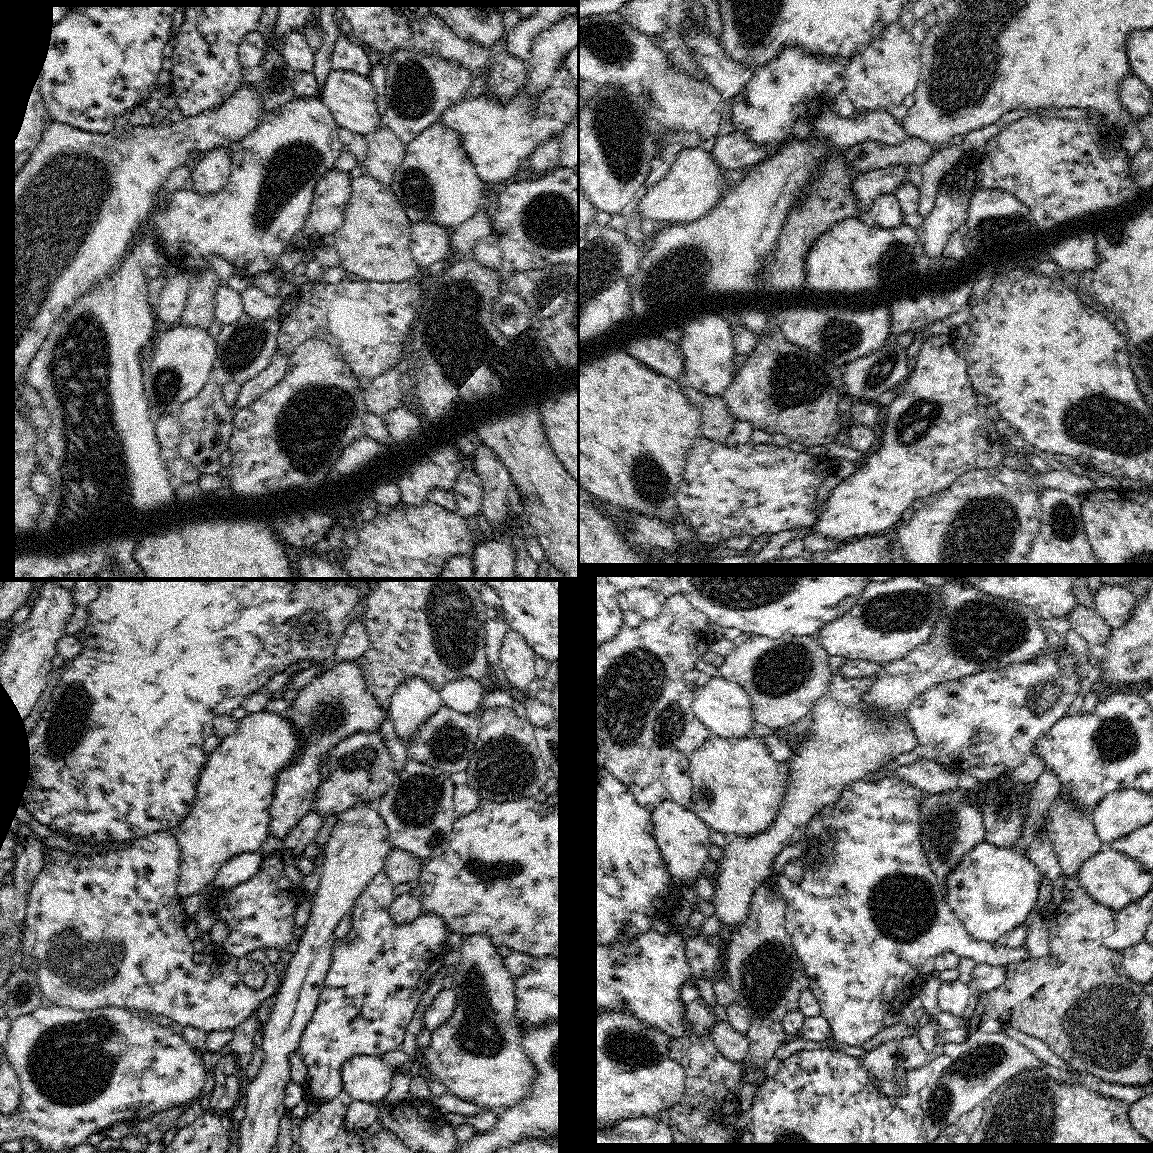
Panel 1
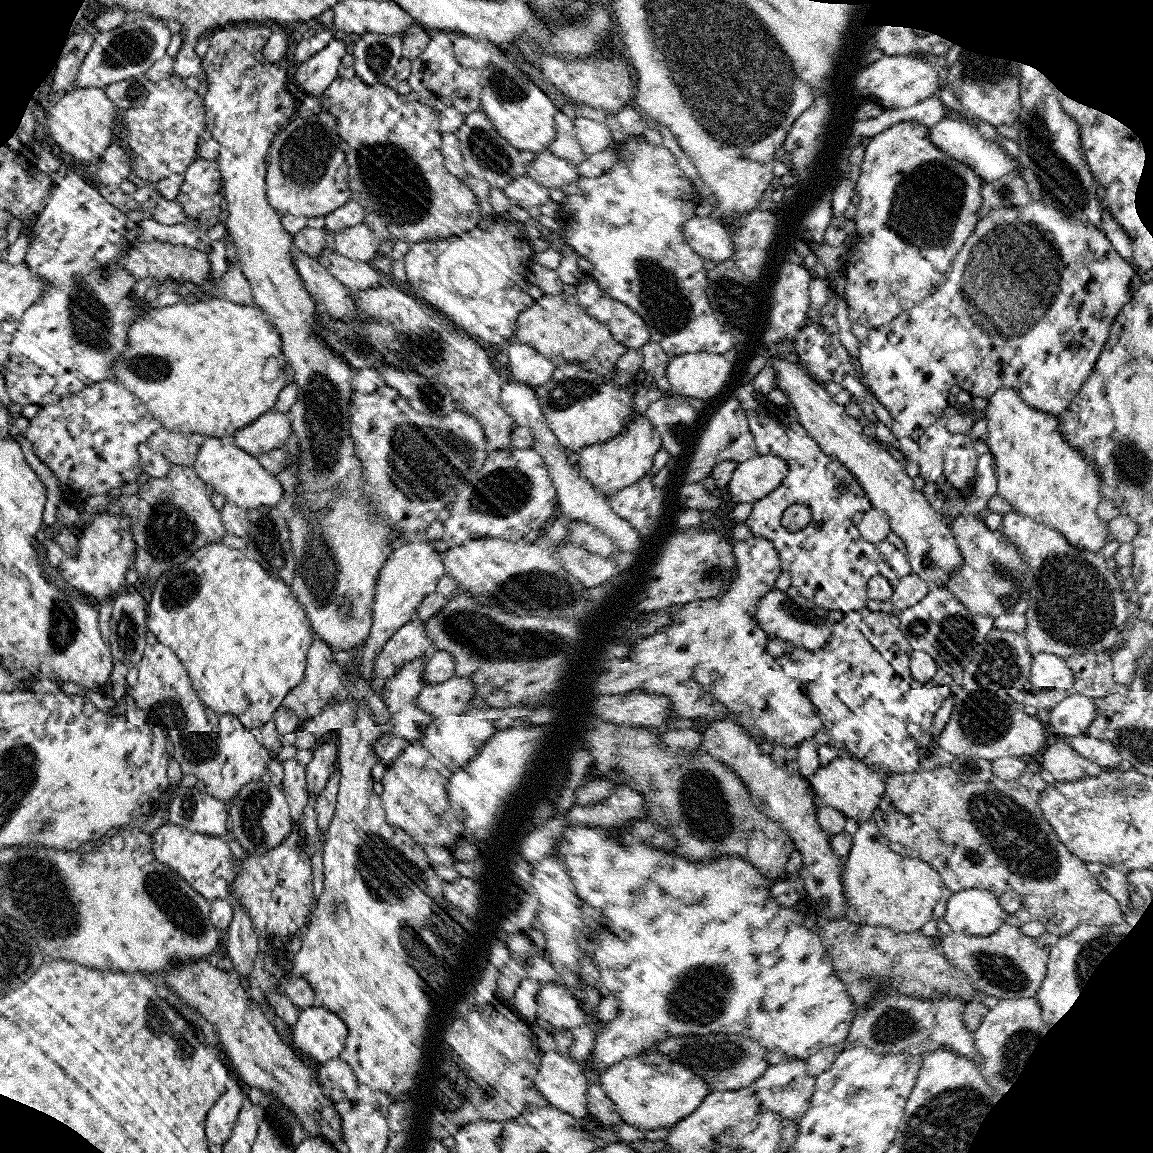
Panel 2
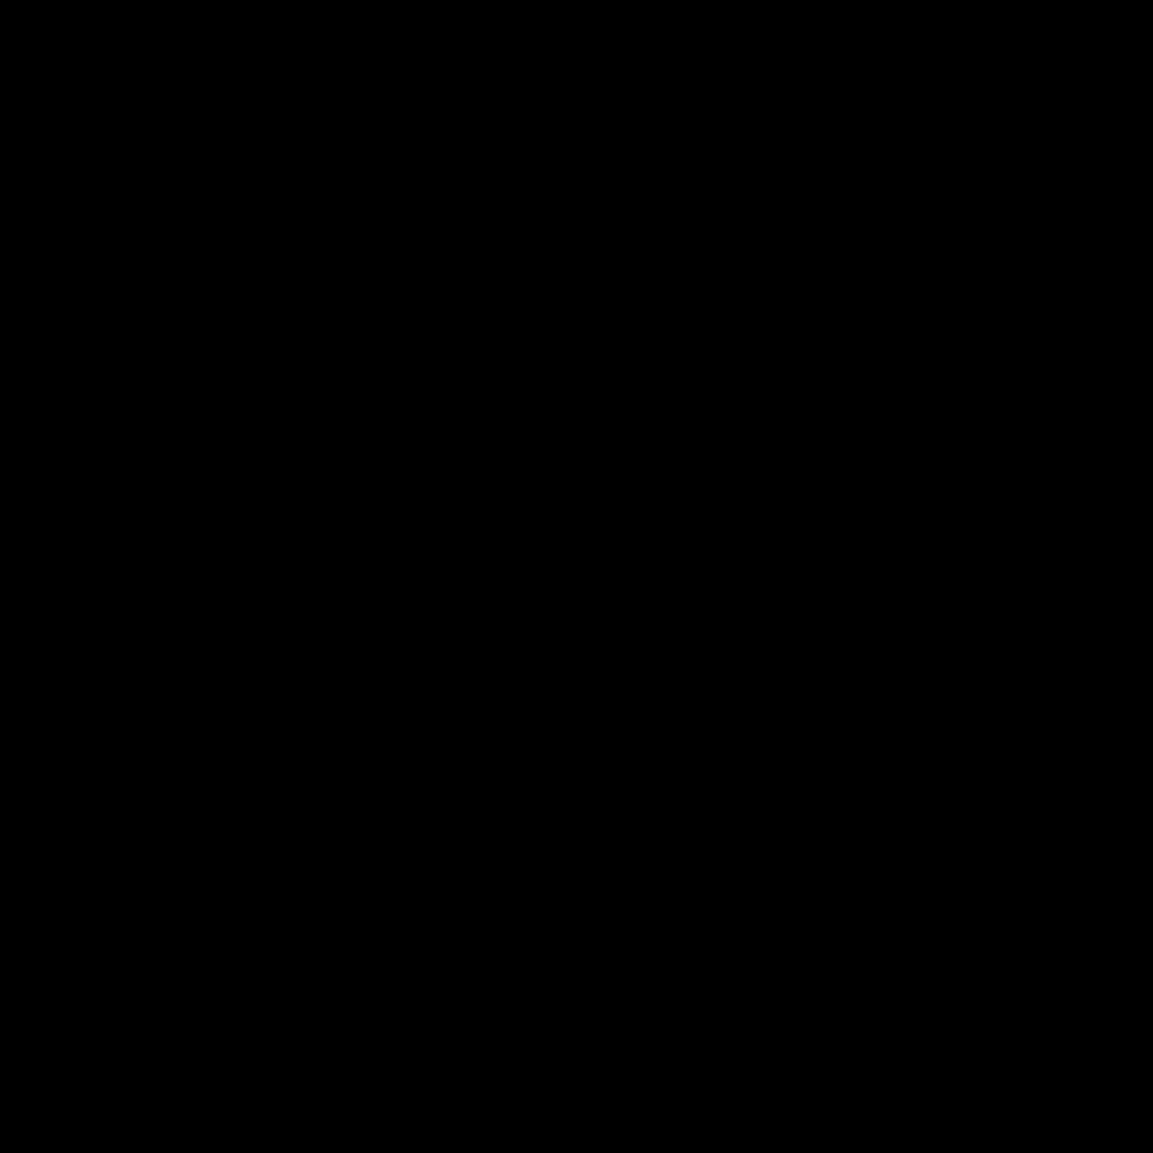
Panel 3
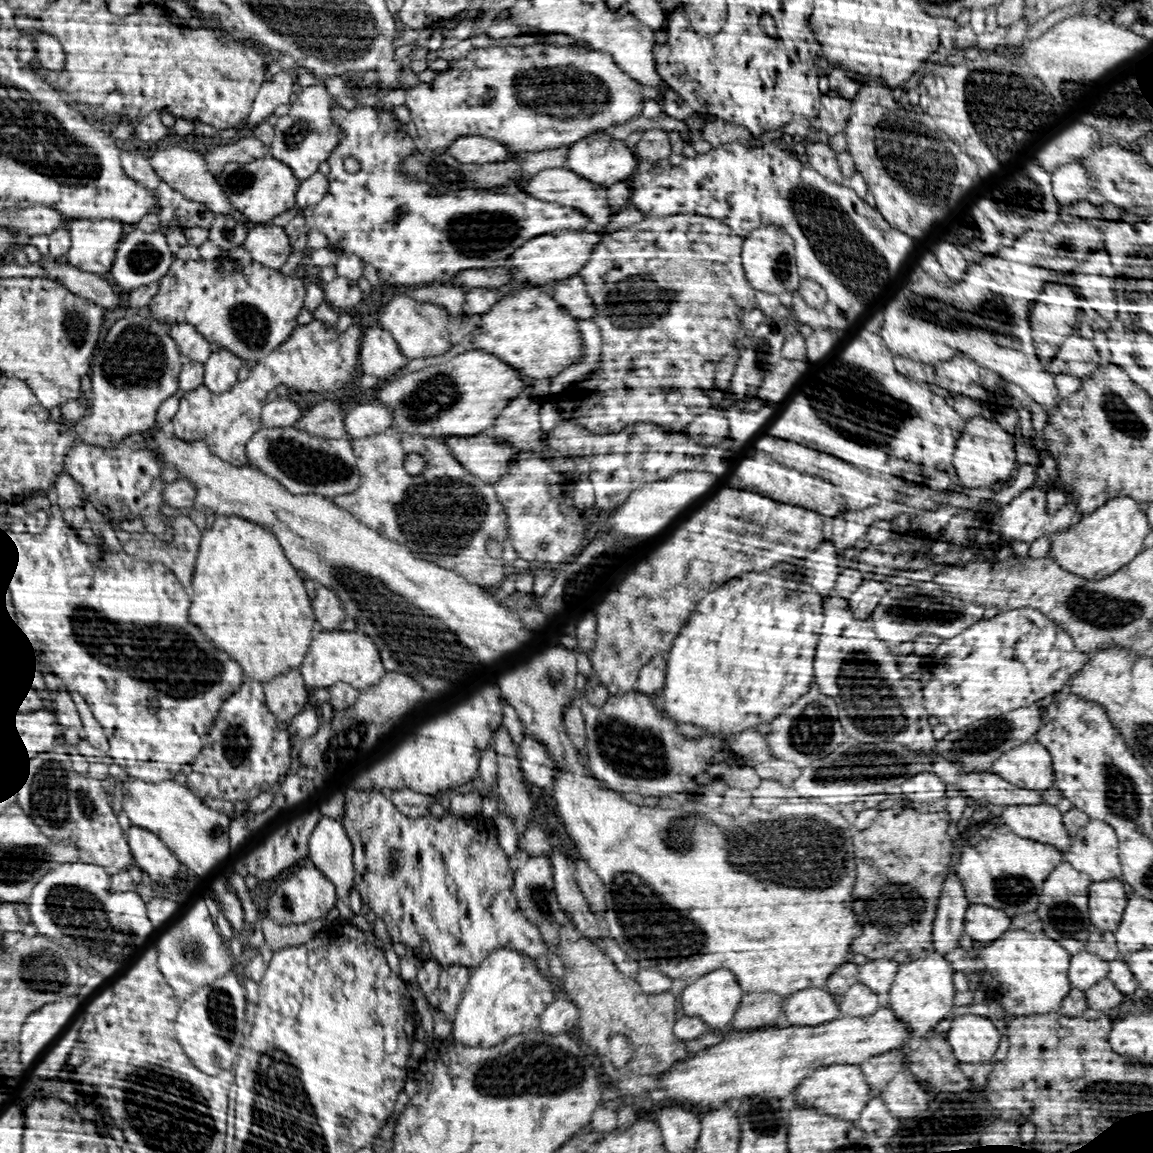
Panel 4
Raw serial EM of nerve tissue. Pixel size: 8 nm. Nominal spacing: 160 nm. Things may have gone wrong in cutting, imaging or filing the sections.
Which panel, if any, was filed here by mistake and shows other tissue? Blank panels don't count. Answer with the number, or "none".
none

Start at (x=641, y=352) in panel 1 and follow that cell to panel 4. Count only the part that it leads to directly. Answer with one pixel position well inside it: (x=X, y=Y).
(x=328, y=610)

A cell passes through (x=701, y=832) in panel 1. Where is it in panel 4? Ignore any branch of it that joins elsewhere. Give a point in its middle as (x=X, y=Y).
(x=985, y=454)

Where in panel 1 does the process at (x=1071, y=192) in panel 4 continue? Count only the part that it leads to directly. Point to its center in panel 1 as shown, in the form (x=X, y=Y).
(x=465, y=695)

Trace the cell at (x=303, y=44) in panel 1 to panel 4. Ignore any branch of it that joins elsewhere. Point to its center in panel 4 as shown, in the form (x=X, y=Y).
(x=603, y=159)

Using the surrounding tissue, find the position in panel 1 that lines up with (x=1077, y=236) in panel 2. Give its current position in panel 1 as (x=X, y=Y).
(x=25, y=916)

